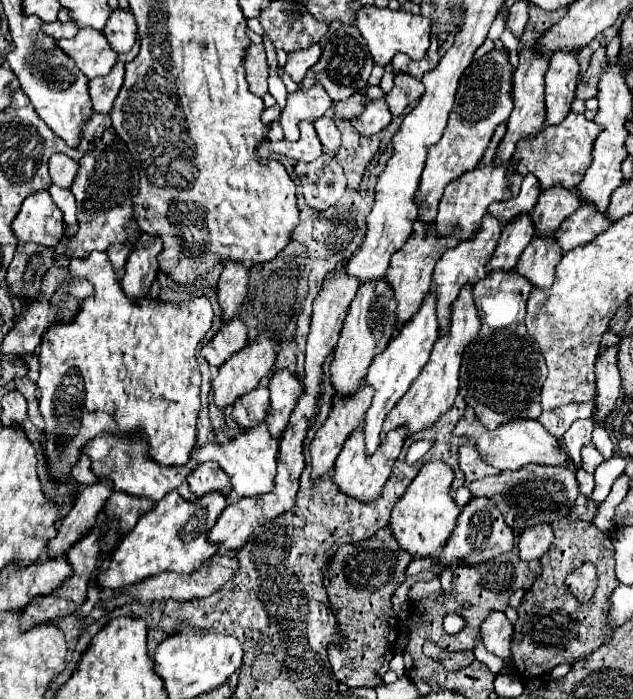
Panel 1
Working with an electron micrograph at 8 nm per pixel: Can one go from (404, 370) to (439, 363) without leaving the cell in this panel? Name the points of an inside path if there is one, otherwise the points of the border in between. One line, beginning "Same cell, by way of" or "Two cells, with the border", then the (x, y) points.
Two cells, with the border (382, 440), (380, 434), (385, 417), (404, 398), (409, 387), (412, 386), (420, 375), (421, 369), (429, 362), (439, 331)

